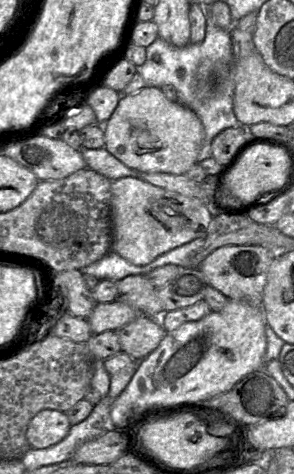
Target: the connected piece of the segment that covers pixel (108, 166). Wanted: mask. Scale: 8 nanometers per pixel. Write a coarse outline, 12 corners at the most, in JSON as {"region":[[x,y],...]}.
{"region":[[103,147],[83,149],[86,167],[112,182],[124,177],[142,180]]}

